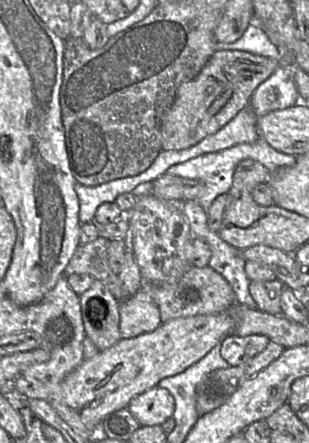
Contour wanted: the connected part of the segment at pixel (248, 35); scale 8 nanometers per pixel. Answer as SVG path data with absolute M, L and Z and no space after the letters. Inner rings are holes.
M254 18L243 35L235 42L216 42L215 50L240 50L267 58L279 57L278 48L272 44Z

